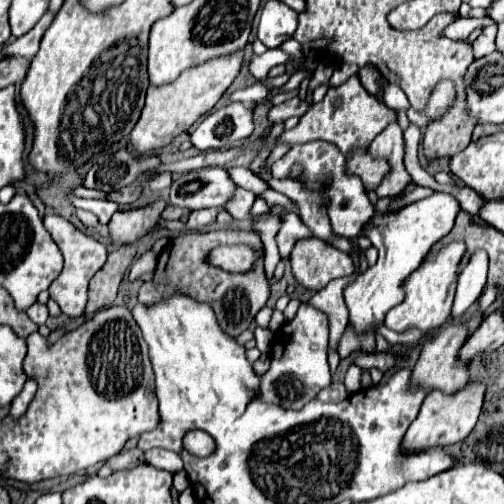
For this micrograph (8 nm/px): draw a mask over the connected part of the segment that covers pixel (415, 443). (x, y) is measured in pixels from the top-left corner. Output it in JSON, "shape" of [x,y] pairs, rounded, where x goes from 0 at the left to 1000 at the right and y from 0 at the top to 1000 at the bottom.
{"shape":[[[929,762],[897,786],[885,786],[877,778],[853,778],[841,790],[825,833],[813,841],[813,849],[798,873],[798,893],[806,901],[825,901],[833,893],[885,889],[885,885],[917,877],[944,845],[944,833],[956,813],[956,794],[960,794],[960,766],[956,762]]]}

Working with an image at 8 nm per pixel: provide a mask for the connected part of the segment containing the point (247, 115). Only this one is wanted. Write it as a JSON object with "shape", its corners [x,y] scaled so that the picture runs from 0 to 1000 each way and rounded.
{"shape":[[[460,202],[433,218],[409,226],[397,250],[381,262],[381,286],[397,298],[448,298],[464,286],[488,278],[504,250],[500,250],[500,222],[504,210],[484,210],[480,202]]]}

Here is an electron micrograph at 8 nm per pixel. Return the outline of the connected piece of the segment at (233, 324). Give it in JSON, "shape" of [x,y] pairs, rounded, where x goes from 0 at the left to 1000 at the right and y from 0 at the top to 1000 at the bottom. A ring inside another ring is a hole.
{"shape":[[[421,456],[421,460],[369,460],[333,480],[333,488],[313,508],[313,524],[306,536],[306,548],[290,560],[282,560],[274,595],[282,603],[302,603],[333,583],[345,579],[345,571],[357,571],[361,579],[377,583],[381,591],[397,599],[413,599],[421,615],[429,619],[429,631],[444,659],[452,659],[460,671],[480,663],[512,623],[516,611],[528,607],[536,587],[536,563],[524,544],[524,512],[516,508],[516,520],[508,520],[504,536],[492,536],[484,544],[452,544],[448,536],[437,536],[413,520],[417,496],[429,488],[464,488],[464,484],[492,484],[508,488],[508,496],[520,496],[520,476],[504,460],[480,460],[480,456]]]}

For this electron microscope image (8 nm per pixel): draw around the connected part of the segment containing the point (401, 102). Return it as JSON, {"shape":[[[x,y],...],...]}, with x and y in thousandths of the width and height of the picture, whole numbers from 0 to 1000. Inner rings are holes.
{"shape":[[[770,167],[762,179],[762,202],[786,218],[810,218],[813,202],[806,194],[806,187],[786,171],[786,167]]]}

